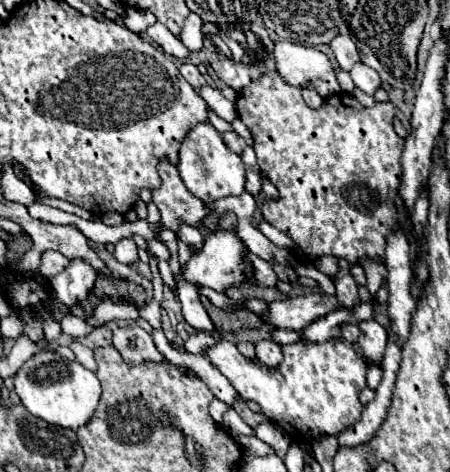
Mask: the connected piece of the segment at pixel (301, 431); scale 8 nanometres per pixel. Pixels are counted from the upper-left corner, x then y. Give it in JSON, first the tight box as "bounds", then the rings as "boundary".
{"bounds":[204,339,368,443],"boundary":[[[226,339],[210,347],[204,355],[232,383],[240,399],[256,401],[262,407],[262,413],[292,441],[310,443],[324,435],[338,435],[360,421],[364,405],[360,403],[358,393],[366,387],[368,365],[364,357],[342,339],[282,345],[284,359],[276,369],[266,367],[258,359],[244,357],[236,345]]]}

